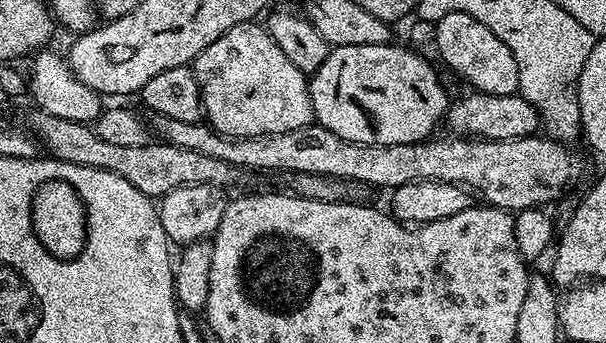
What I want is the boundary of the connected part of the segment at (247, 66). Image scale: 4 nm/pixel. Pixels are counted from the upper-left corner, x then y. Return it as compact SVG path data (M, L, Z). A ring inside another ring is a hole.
M261 22L228 29L192 62L202 94L204 119L214 130L236 137L288 133L314 123L307 72L296 69Z

